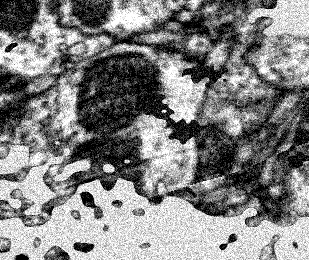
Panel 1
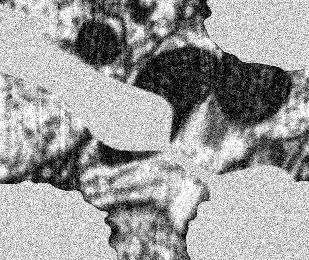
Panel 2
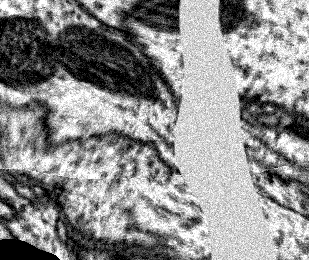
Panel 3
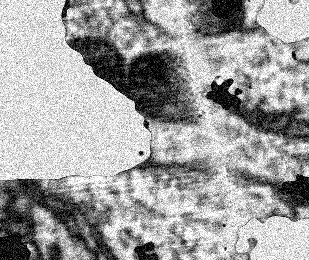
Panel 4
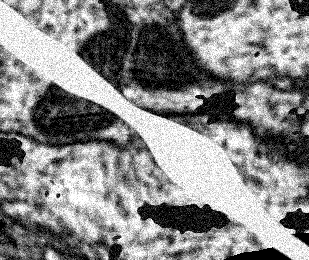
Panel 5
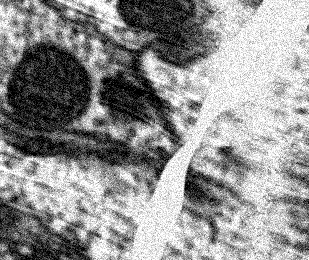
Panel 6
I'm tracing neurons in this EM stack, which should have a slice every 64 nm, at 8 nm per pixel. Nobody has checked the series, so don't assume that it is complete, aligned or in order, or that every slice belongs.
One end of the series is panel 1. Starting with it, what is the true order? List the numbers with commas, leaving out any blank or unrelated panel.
1, 2, 3, 4, 5, 6

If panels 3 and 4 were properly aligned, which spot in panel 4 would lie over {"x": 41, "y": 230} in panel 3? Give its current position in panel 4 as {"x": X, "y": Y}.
{"x": 75, "y": 254}

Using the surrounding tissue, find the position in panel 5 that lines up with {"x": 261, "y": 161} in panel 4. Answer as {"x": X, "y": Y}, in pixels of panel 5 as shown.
{"x": 276, "y": 130}

